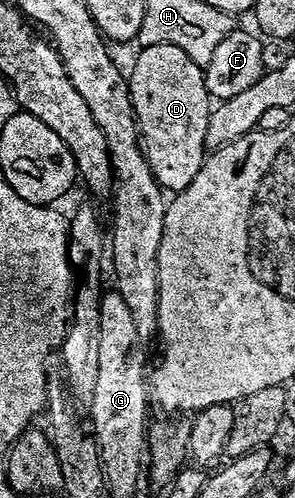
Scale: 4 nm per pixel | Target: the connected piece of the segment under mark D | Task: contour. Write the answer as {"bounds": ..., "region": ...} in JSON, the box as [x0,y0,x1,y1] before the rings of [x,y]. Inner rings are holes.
{"bounds":[128,43,212,191],"region":[[[173,43],[142,46],[139,51],[128,77],[145,156],[162,188],[183,191],[197,177],[206,159],[204,142],[212,96],[205,85],[203,67]]]}

